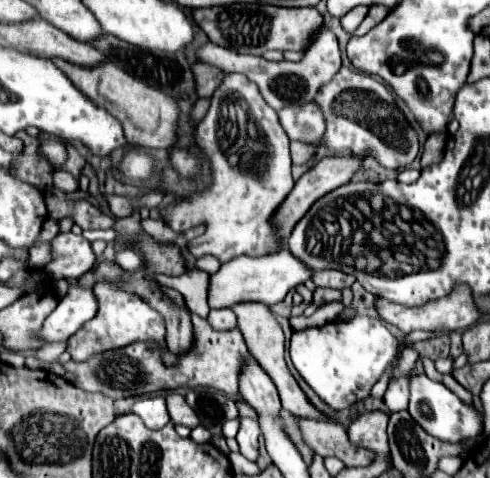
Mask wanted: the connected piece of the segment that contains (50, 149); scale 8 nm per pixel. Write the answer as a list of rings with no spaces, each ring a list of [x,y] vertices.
[[[60,140],[42,142],[42,154],[50,164],[62,164],[66,160],[66,146]]]

